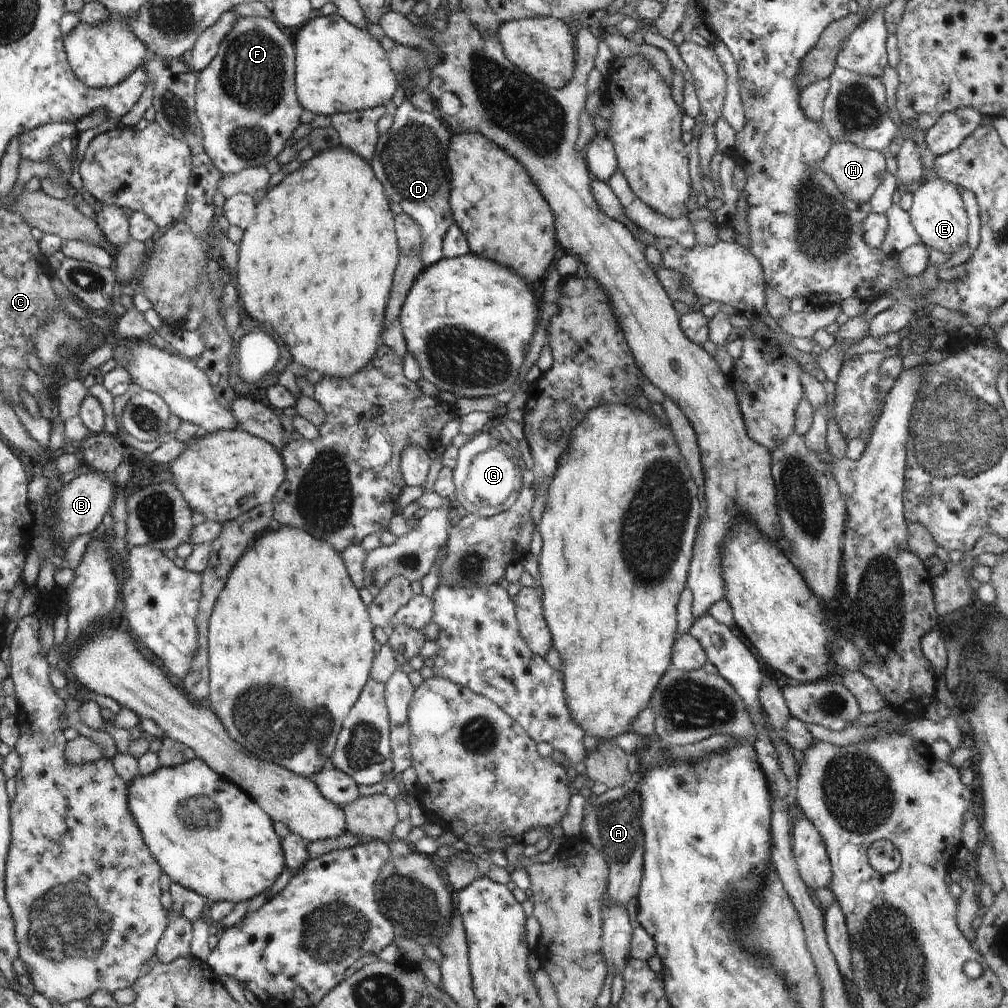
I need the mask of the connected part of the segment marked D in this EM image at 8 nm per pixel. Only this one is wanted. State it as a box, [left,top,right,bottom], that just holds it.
[369,100,455,267]

